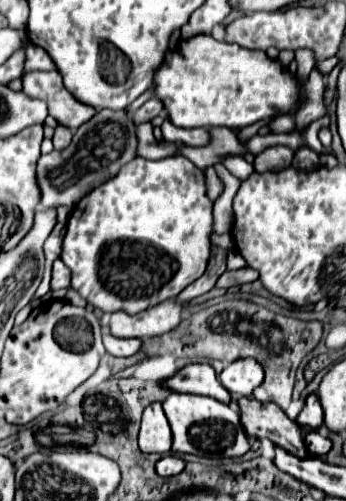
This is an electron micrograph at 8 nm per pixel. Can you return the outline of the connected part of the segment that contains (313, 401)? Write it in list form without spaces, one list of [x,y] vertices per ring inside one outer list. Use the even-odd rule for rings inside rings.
[[[310,393],[306,397],[306,405],[300,411],[300,415],[298,415],[296,421],[298,421],[298,425],[310,425],[312,429],[318,429],[322,425],[324,413],[322,413],[322,407],[320,407],[320,401],[318,401],[316,393]]]

